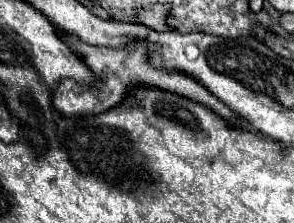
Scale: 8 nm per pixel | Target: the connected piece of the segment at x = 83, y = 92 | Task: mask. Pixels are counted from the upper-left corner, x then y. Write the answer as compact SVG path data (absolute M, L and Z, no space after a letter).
M59 35L71 51L77 51L77 55L83 59L83 63L93 71L95 79L99 79L99 85L81 85L73 79L63 79L57 83L55 87L55 93L51 97L51 103L53 107L57 107L57 111L65 117L73 117L73 115L97 115L97 113L103 113L103 111L109 111L113 109L115 105L119 105L125 95L129 95L131 89L135 87L159 87L161 91L169 91L169 93L177 93L179 97L185 97L185 99L193 99L195 103L199 105L205 105L209 107L213 113L217 113L221 119L225 119L227 123L235 123L235 121L241 121L243 119L229 107L225 107L225 103L221 103L213 93L205 91L205 87L193 79L191 75L183 73L183 71L161 71L153 65L149 65L149 51L145 47L145 41L143 39L135 39L135 43L127 45L127 47L95 47L95 45L87 45L83 41L79 41L77 37L73 35Z

